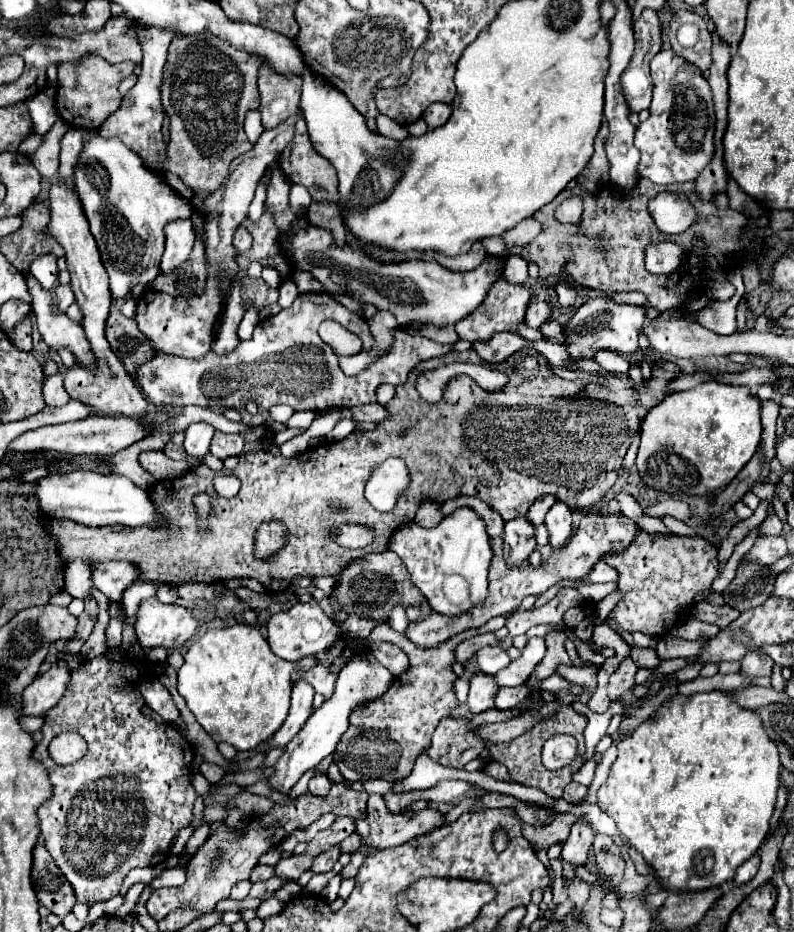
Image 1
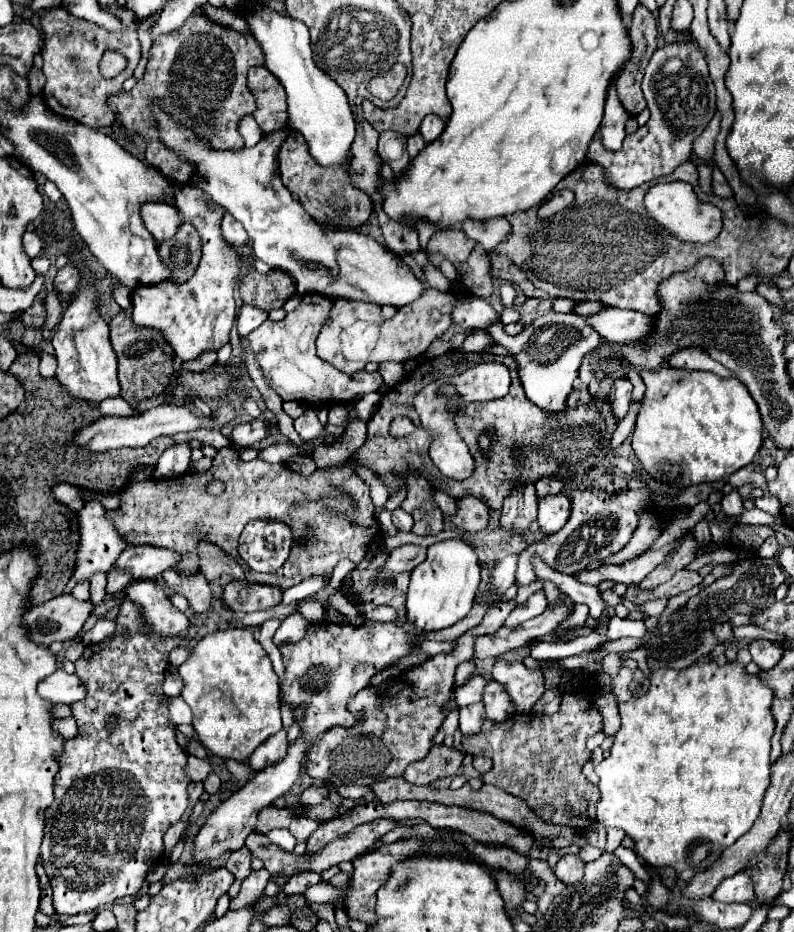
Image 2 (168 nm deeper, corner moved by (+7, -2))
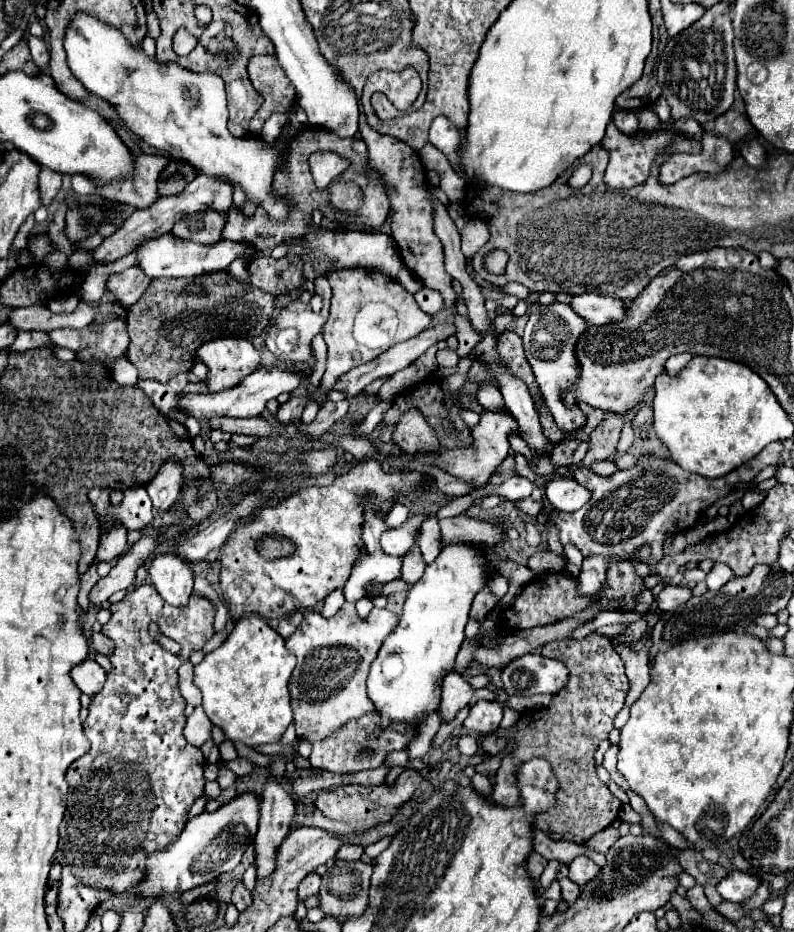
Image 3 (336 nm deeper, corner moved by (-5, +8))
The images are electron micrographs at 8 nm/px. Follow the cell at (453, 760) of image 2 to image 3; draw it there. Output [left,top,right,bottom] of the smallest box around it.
[317,768,421,834]

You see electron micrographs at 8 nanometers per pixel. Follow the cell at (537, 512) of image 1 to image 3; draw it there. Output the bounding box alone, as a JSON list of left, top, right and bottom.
[551,438,589,466]

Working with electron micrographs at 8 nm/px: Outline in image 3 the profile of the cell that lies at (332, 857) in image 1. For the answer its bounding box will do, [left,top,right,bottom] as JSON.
[299,872,321,900]

